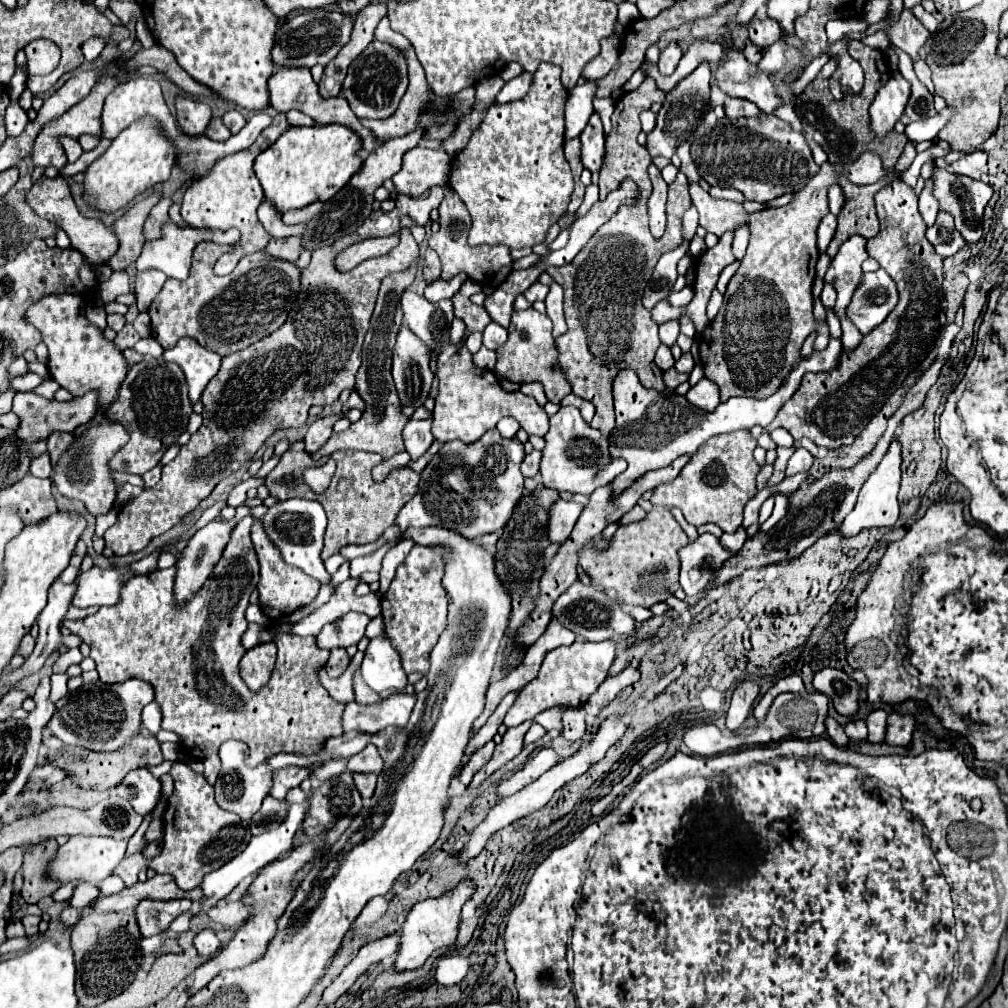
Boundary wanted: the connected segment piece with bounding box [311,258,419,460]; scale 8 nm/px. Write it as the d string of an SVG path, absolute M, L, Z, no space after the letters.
M419 258L415 260L415 264L409 270L389 274L389 276L383 278L381 288L379 288L379 296L377 296L377 306L375 306L375 312L373 312L373 318L371 318L371 328L367 332L367 340L363 342L363 364L361 364L361 368L355 376L355 390L365 402L363 416L357 422L353 422L347 432L333 434L331 440L321 450L311 454L313 460L321 460L323 456L333 454L337 450L375 452L383 460L387 460L391 456L385 456L385 454L395 456L395 454L405 450L401 430L407 424L407 416L403 416L403 412L401 412L401 400L395 392L395 384L393 384L393 378L391 378L391 348L395 346L395 336L397 336L401 320L403 320L399 300L401 300L403 290L407 290L407 286L413 282L417 268L419 268Z

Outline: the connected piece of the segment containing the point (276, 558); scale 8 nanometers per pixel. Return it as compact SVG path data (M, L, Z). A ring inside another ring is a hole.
M261 520L253 522L253 530L251 530L251 540L259 558L259 566L261 566L261 580L259 580L259 606L263 610L263 614L267 614L271 620L279 620L281 616L293 614L299 608L311 604L317 594L319 594L319 580L307 576L301 568L289 566L283 562L283 558L279 556L279 550L271 544L271 540L267 540Z

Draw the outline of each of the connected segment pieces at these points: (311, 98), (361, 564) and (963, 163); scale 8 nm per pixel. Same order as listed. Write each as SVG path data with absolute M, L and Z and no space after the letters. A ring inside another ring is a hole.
M277 68L277 72L273 72L273 76L269 78L269 92L271 92L271 106L277 110L277 112L289 112L293 108L301 110L303 114L311 116L317 124L343 124L343 126L349 126L353 128L359 136L361 136L361 142L363 142L363 148L367 150L373 150L377 148L377 138L375 134L365 128L361 124L361 120L351 112L347 100L343 100L341 96L337 98L331 98L331 100L323 100L319 96L319 90L317 90L317 84L313 82L311 78L311 72L307 68Z
M393 540L393 542L385 542L379 550L367 554L367 556L359 556L355 560L351 560L351 576L359 576L363 572L379 572L381 570L381 560L383 556L387 554L387 550L391 546L395 546L399 540Z
M975 152L975 154L965 154L963 158L955 160L955 162L951 164L951 168L953 168L957 174L971 176L971 178L981 178L981 170L983 170L985 164L987 164L987 154Z

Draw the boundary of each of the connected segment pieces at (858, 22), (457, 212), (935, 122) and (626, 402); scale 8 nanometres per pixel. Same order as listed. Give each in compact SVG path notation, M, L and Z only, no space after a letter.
M835 19L826 24L826 33L829 45L840 40L845 34L862 32L868 28L868 23L864 19Z
M449 184L443 186L445 188L445 198L439 204L439 232L433 234L429 238L429 246L437 252L439 260L441 260L441 278L443 280L451 280L451 276L459 274L459 272L467 272L471 280L475 280L481 286L493 286L497 288L499 284L503 284L503 280L511 274L511 264L513 258L509 254L507 246L469 246L467 244L467 232L471 226L471 216L467 206L461 202L461 198L451 190Z
M945 108L941 110L937 116L933 118L925 118L925 120L919 120L919 122L911 122L905 126L905 136L909 138L909 142L923 142L923 140L933 140L939 130L945 126L945 122L951 118L951 108Z
M831 340L829 346L823 352L813 352L811 358L799 360L791 374L787 376L785 384L781 384L781 390L765 400L755 398L729 398L727 402L719 404L713 412L705 412L693 404L687 402L685 396L679 396L677 392L665 390L653 390L643 388L639 378L633 370L619 370L613 380L613 398L615 398L615 416L617 426L609 434L609 456L611 458L623 458L629 466L623 474L615 476L611 486L611 496L617 498L625 488L629 488L635 480L639 480L643 474L651 470L659 470L669 466L675 458L683 454L693 454L703 442L707 442L711 436L725 434L725 432L737 432L737 430L749 430L755 424L767 428L775 412L781 408L781 404L795 394L795 390L801 384L801 378L805 372L825 372L835 368L835 362L839 358L839 352L843 350L841 340Z

